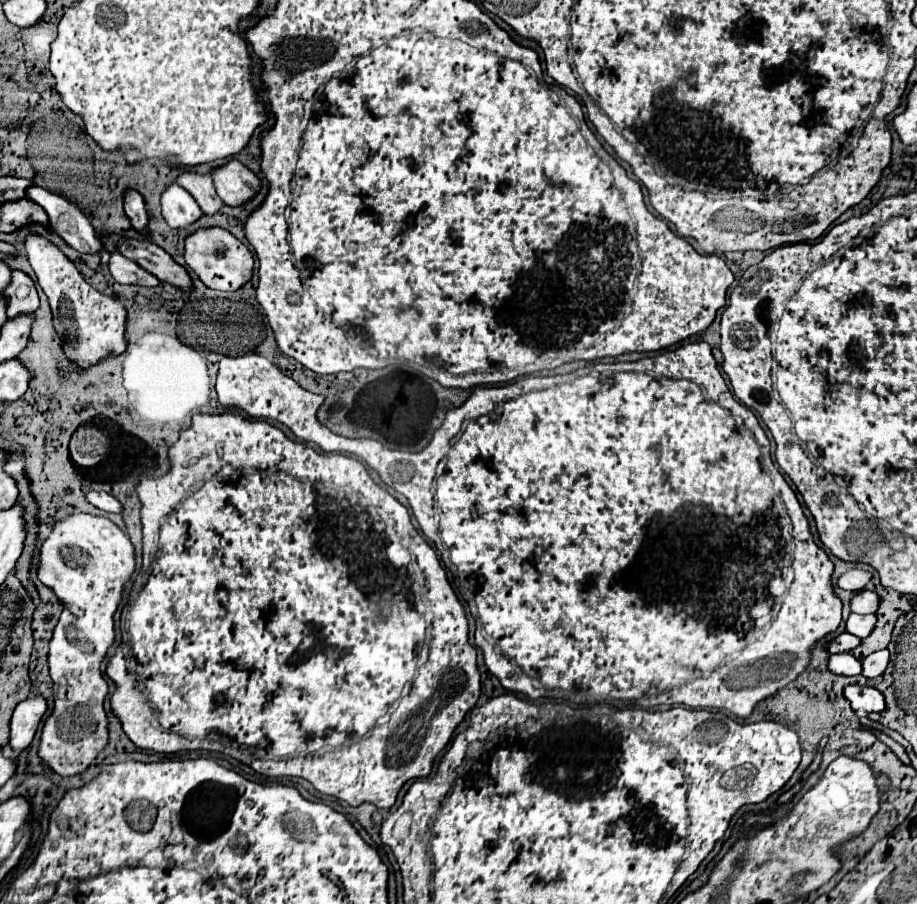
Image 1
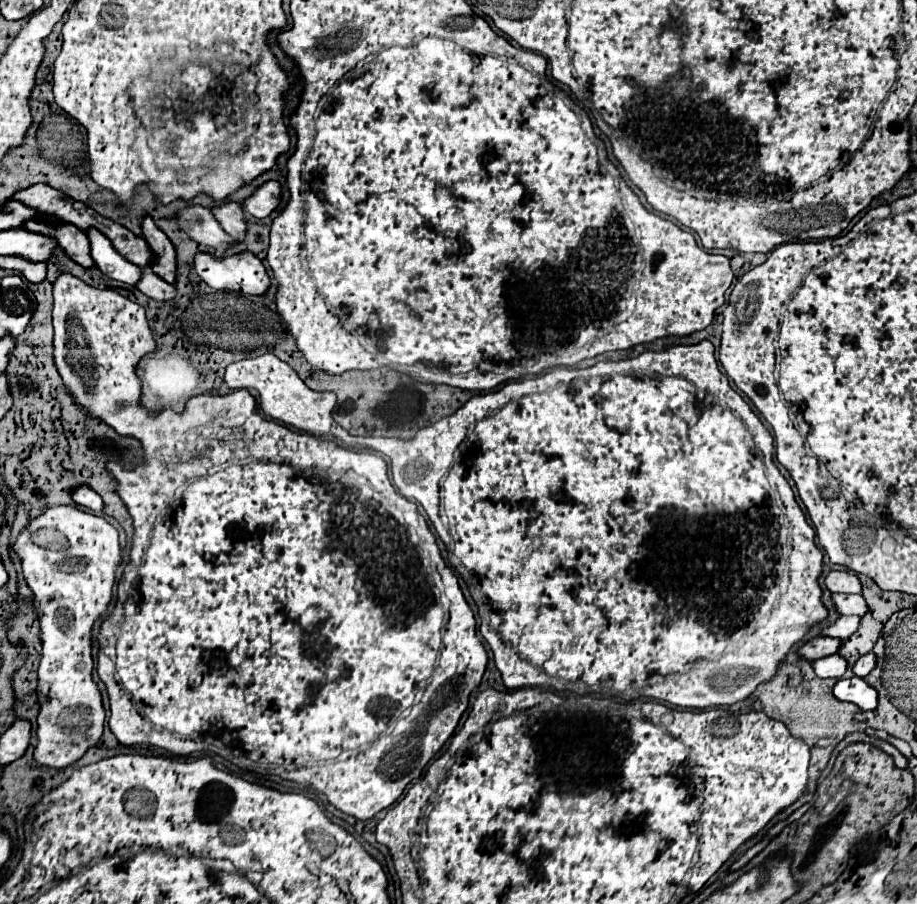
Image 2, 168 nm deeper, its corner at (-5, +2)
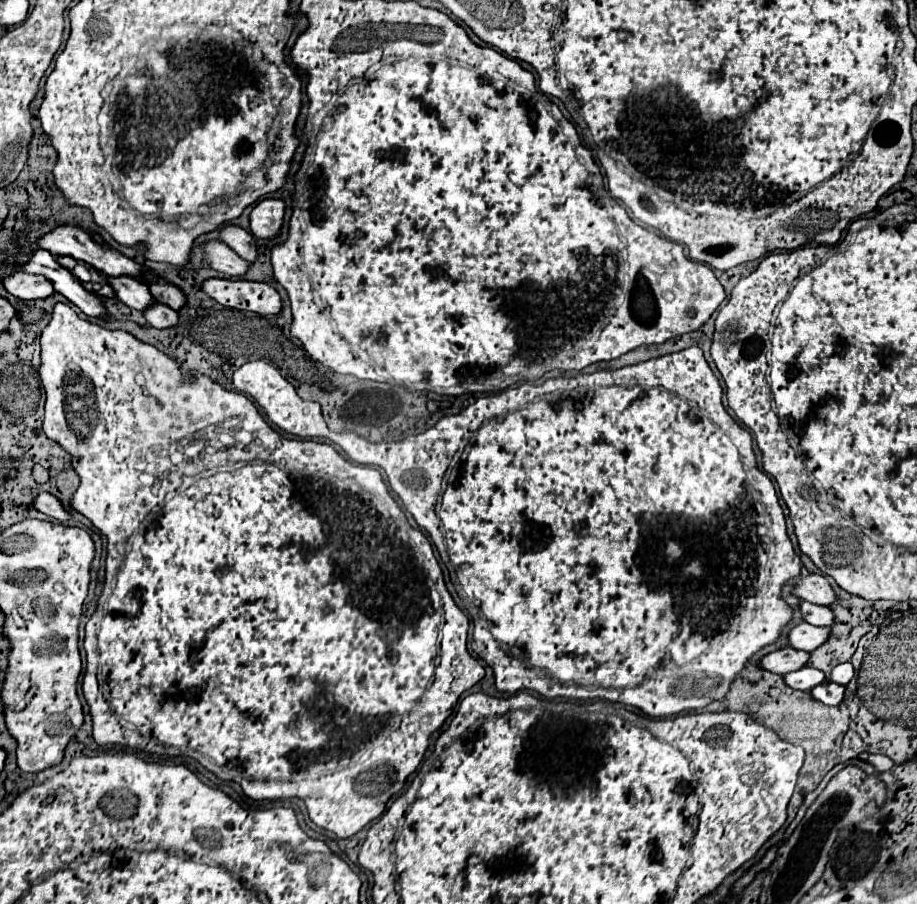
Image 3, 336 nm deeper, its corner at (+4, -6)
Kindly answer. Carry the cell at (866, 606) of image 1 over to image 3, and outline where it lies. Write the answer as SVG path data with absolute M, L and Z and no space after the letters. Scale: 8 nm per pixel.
M800 602L800 612L802 612L802 620L814 626L828 626L830 622L834 622L834 614L830 614L830 608L826 606Z

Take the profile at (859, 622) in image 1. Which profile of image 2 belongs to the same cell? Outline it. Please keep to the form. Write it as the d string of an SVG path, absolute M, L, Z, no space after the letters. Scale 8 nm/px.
M841 616L835 624L823 628L823 636L849 638L851 634L855 634L859 630L859 626L861 626L861 618L859 616Z

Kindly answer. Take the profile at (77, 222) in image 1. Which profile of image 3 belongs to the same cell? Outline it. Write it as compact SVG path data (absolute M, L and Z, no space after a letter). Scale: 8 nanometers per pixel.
M120 276L120 278L108 278L110 286L114 288L118 300L122 300L126 306L144 312L148 306L154 304L154 298L144 282L134 282L130 276Z

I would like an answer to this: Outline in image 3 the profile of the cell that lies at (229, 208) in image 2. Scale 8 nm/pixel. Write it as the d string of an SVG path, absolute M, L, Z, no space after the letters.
M224 226L220 230L222 242L226 242L236 254L240 254L244 260L254 262L258 258L258 246L250 232L242 230L240 226Z

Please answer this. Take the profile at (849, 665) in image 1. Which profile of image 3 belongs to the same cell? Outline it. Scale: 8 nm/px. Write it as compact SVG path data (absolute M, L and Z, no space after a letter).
M804 666L800 670L794 670L794 672L788 672L782 676L782 680L794 688L794 690L812 690L814 686L822 684L826 680L824 672L816 670L816 668L810 668L810 666Z

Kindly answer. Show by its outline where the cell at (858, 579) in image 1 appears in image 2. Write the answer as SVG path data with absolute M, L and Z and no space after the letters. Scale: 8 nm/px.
M831 570L825 576L825 586L831 592L845 592L845 594L859 594L863 588L857 574L849 570Z

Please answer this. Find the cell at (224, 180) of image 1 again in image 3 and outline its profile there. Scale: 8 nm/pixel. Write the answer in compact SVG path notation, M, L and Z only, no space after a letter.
M266 198L258 202L250 214L250 232L256 238L272 240L280 234L282 220L284 220L284 202L276 198Z

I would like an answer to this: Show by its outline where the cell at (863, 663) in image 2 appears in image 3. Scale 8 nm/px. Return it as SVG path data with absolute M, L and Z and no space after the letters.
M844 662L844 664L836 664L836 666L832 668L828 680L832 680L832 682L844 686L844 684L848 684L848 682L852 680L852 676L854 676L854 668L852 668L852 664L850 664L850 662Z

